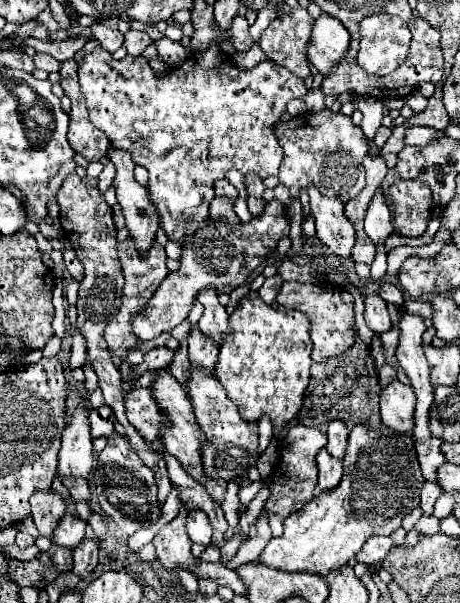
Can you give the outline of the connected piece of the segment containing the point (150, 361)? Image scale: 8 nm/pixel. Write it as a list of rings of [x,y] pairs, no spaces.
[[[167,346],[153,348],[151,352],[145,354],[143,364],[139,364],[139,366],[133,368],[133,376],[139,376],[139,374],[143,374],[143,372],[147,372],[147,370],[157,370],[157,368],[169,366],[169,364],[173,362],[175,354],[177,354],[177,350],[171,350],[171,348],[167,348]]]

